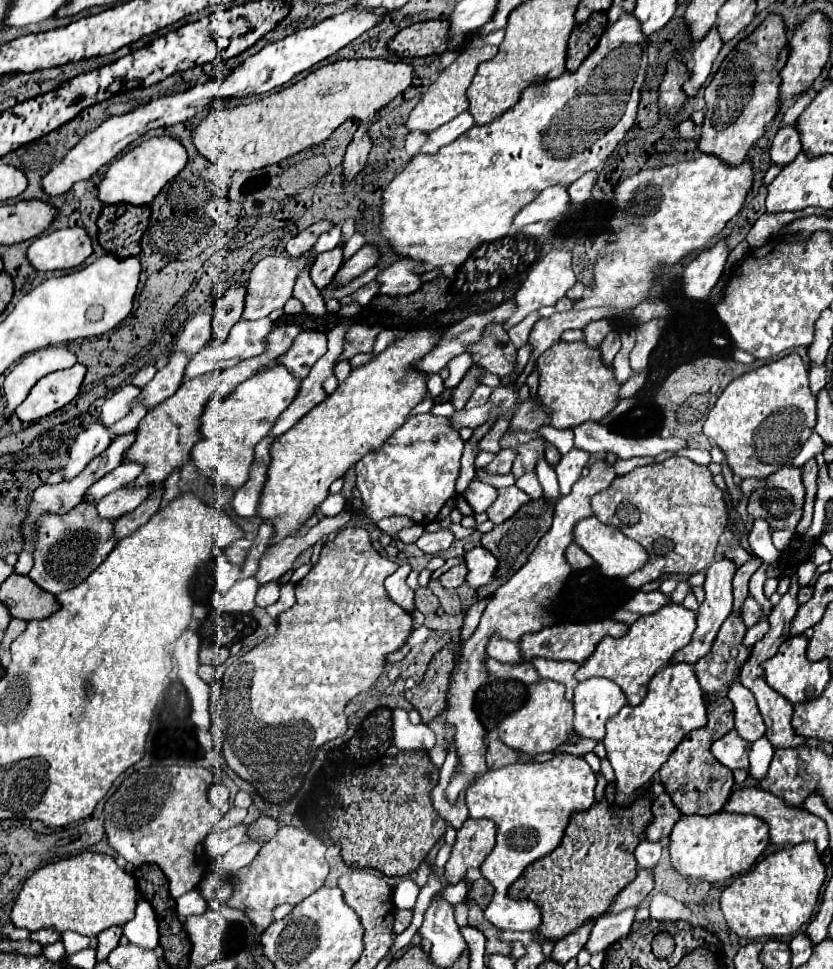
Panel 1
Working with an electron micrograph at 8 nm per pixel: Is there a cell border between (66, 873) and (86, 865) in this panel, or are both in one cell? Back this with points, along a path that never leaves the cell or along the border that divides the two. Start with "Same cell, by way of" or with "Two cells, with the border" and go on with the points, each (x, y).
Same cell, by way of (76, 869)

